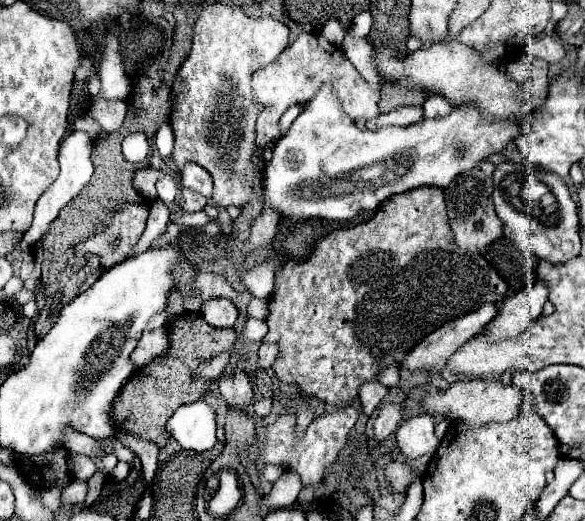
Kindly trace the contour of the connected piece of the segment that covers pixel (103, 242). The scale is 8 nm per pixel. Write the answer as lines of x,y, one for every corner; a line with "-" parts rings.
124,203
116,209
112,223
104,231
90,235
74,247
76,269
85,264
88,254
98,255
106,269
124,261
146,227
148,209
148,203

